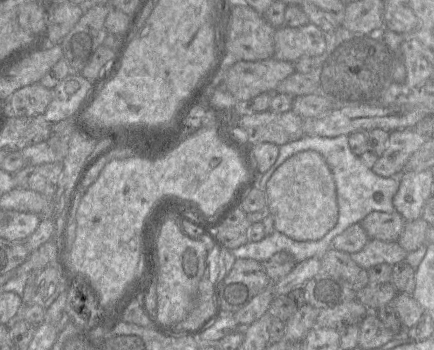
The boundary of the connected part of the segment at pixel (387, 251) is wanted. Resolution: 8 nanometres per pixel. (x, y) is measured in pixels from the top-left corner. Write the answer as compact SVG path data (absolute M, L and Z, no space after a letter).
M369 239L360 251L349 255L359 267L368 270L378 264L393 266L403 262L407 254L396 241Z

